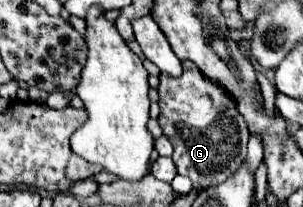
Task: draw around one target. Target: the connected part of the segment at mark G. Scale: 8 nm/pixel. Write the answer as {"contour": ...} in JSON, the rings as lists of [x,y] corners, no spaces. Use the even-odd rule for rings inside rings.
{"contour":[[[183,61],[181,77],[159,77],[159,125],[173,143],[173,161],[179,175],[187,175],[195,189],[205,189],[223,183],[227,175],[233,175],[247,155],[249,129],[243,115],[237,111],[235,99],[209,81],[195,63]]]}

